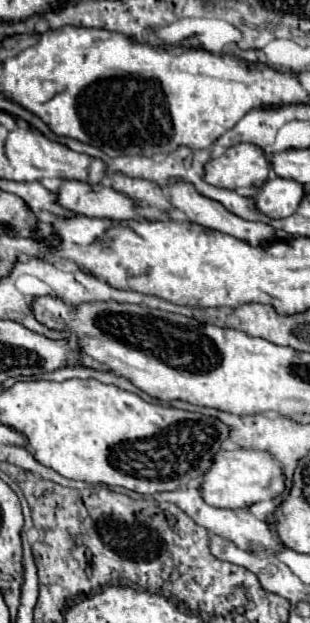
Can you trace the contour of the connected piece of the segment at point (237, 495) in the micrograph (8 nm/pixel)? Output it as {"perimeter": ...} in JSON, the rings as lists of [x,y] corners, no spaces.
{"perimeter":[[[218,450],[212,458],[212,466],[202,476],[200,494],[202,500],[216,508],[244,508],[260,500],[272,500],[284,490],[282,468],[268,456],[268,452],[252,450]]]}

